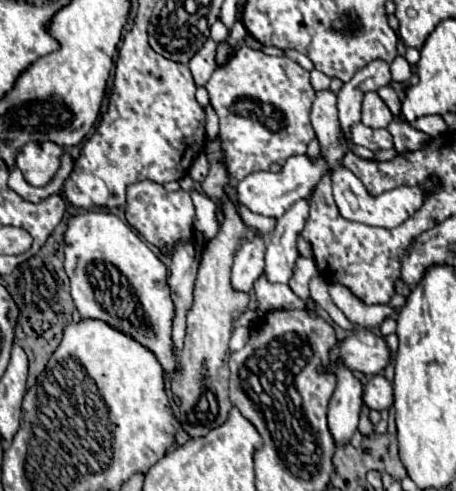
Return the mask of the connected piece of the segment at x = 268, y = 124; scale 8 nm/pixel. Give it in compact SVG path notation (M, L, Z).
M240 46L226 64L214 70L206 90L220 118L220 140L232 180L270 170L274 162L282 166L290 156L306 154L306 146L312 140L310 108L314 88L310 74L294 60Z

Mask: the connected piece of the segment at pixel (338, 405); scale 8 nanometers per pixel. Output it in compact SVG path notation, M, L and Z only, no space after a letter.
M342 362L336 368L336 376L338 376L338 384L328 408L328 428L334 442L338 446L344 446L352 440L352 434L358 428L362 384Z

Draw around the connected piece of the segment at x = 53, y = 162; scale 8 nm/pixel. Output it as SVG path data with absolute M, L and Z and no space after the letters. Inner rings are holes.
M30 142L18 154L18 168L30 186L48 184L60 168L64 148L54 142Z

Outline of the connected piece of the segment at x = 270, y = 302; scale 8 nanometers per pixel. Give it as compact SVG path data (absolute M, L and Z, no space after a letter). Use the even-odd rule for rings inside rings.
M260 274L254 282L254 292L260 302L262 312L272 310L290 310L290 308L304 308L306 300L300 300L288 284L272 284L268 282L266 274Z

